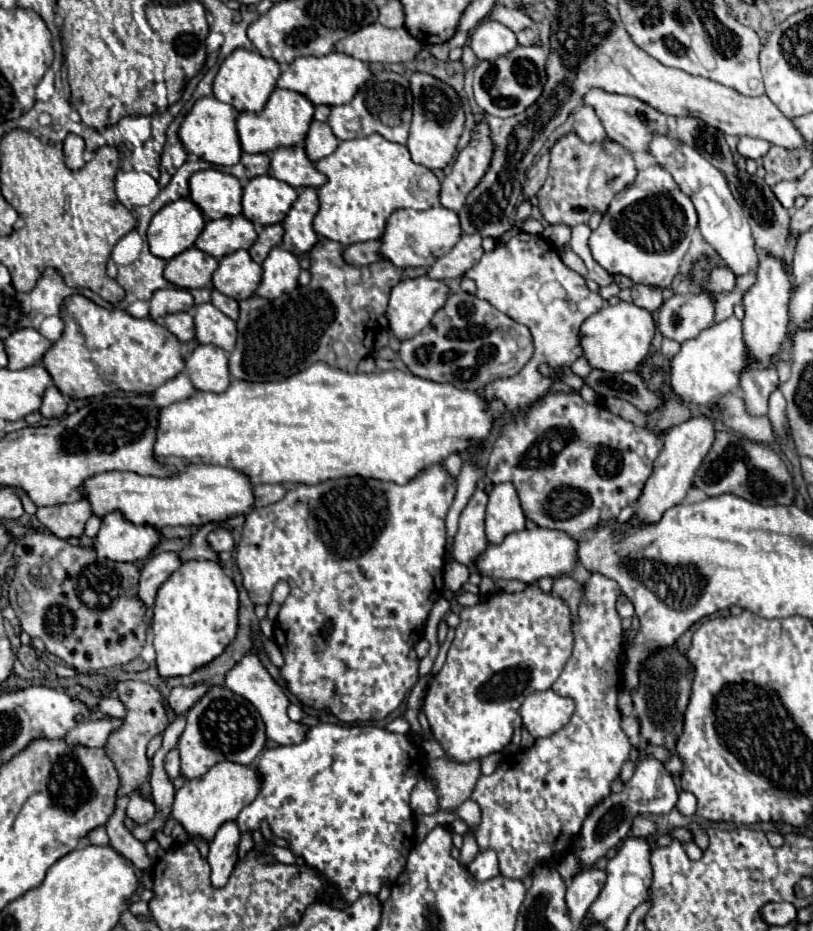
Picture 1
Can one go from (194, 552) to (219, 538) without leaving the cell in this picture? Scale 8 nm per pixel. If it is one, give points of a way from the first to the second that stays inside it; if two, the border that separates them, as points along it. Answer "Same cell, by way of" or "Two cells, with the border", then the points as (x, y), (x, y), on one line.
Two cells, with the border (218, 554), (213, 549), (210, 549), (206, 537), (210, 531), (222, 526)

